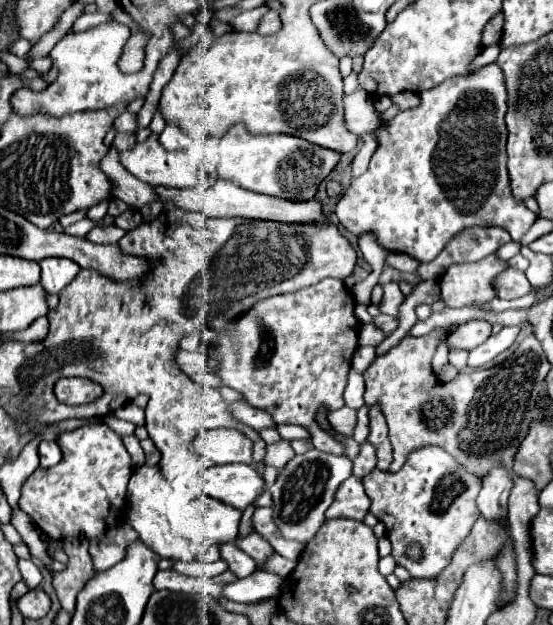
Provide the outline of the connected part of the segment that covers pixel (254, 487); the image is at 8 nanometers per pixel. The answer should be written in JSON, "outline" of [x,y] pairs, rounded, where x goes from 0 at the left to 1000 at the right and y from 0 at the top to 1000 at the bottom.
{"outline":[[[403,742],[371,749],[356,778],[367,790],[443,816],[476,787],[479,768],[454,742]]]}

